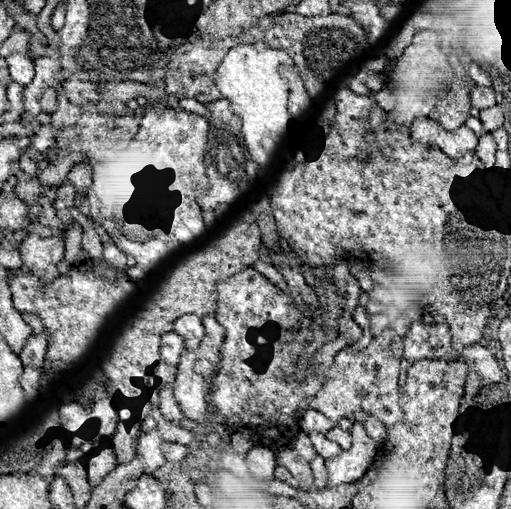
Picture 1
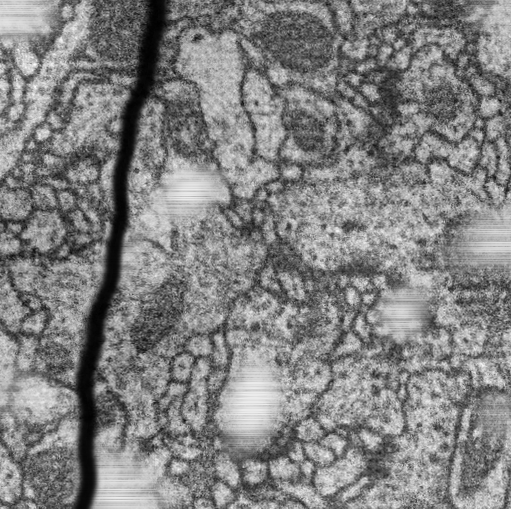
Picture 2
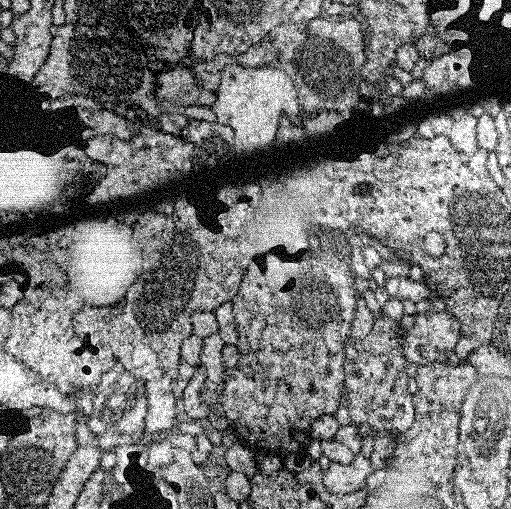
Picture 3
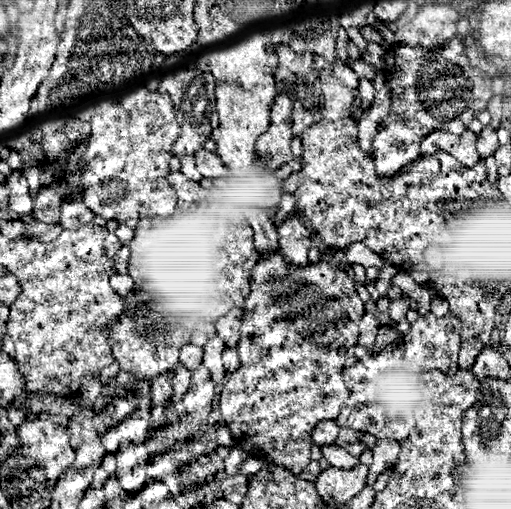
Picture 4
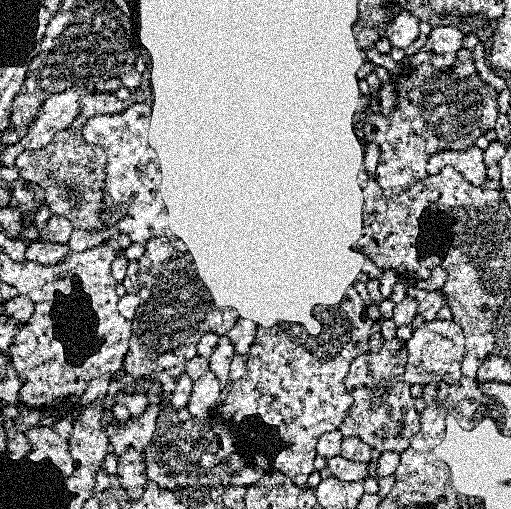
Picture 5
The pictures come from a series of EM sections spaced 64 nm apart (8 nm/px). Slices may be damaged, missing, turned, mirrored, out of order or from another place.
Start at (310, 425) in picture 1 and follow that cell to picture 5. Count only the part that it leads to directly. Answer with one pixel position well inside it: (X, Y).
(329, 446)

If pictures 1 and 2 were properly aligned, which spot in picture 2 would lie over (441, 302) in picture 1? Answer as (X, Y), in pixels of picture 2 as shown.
(443, 313)

